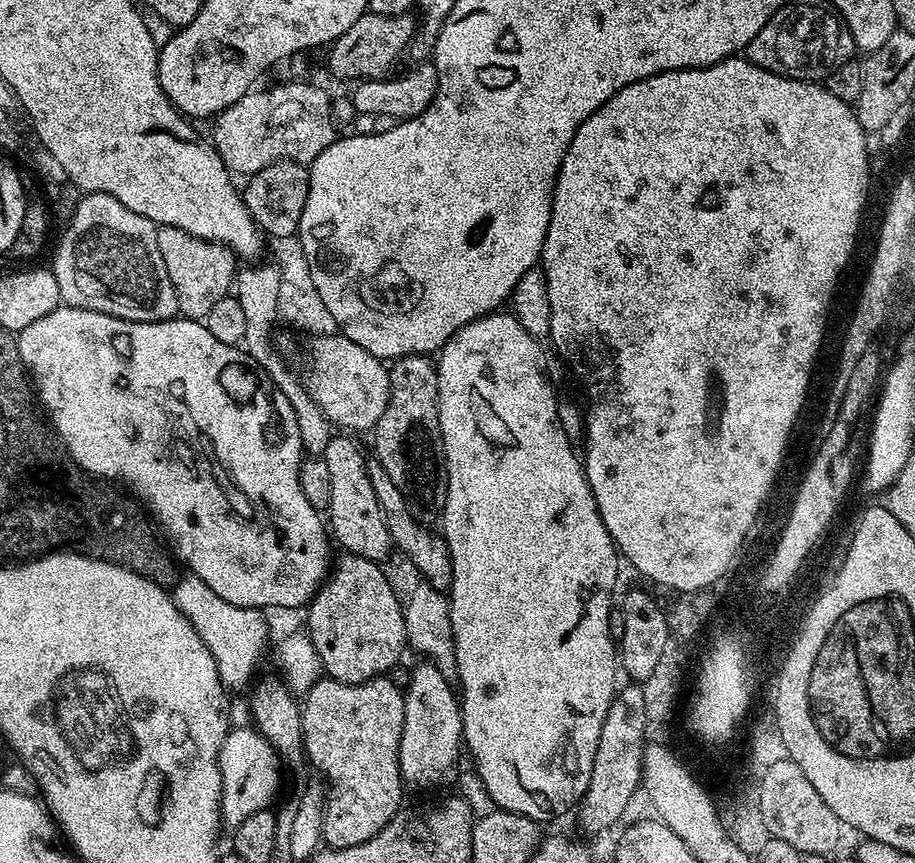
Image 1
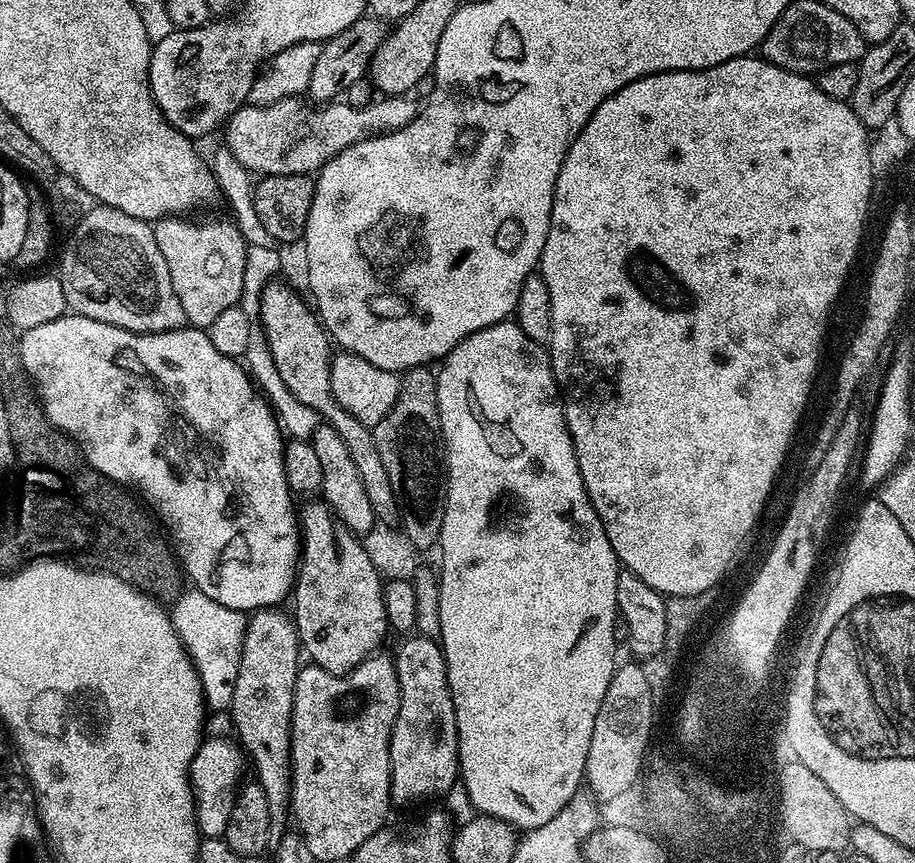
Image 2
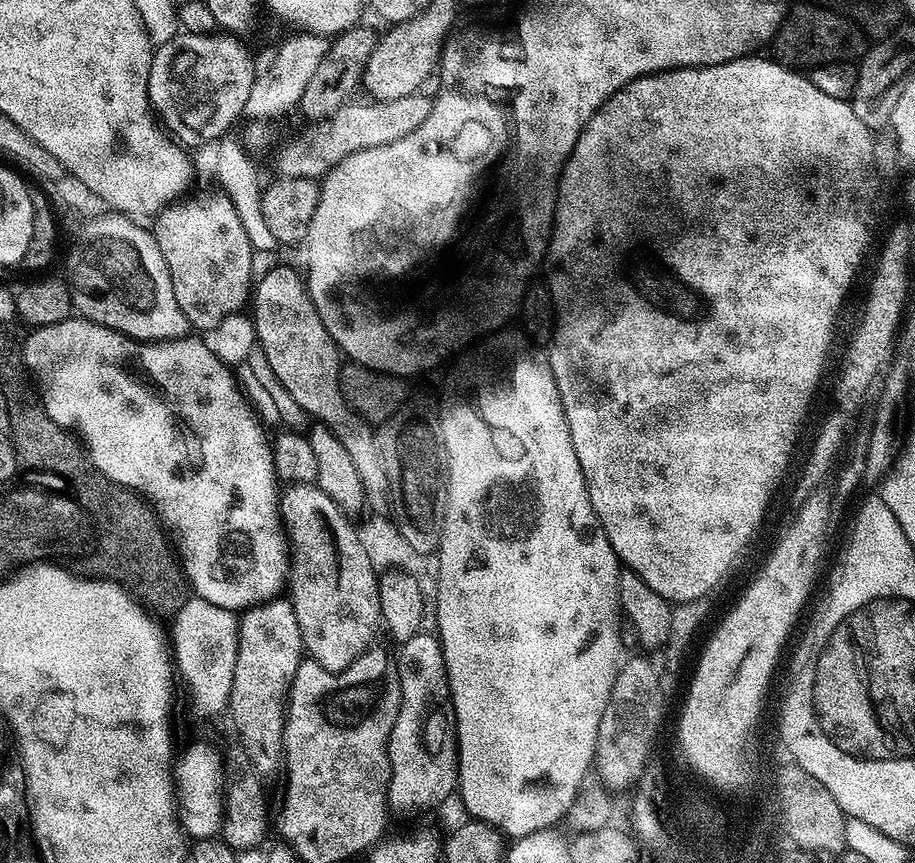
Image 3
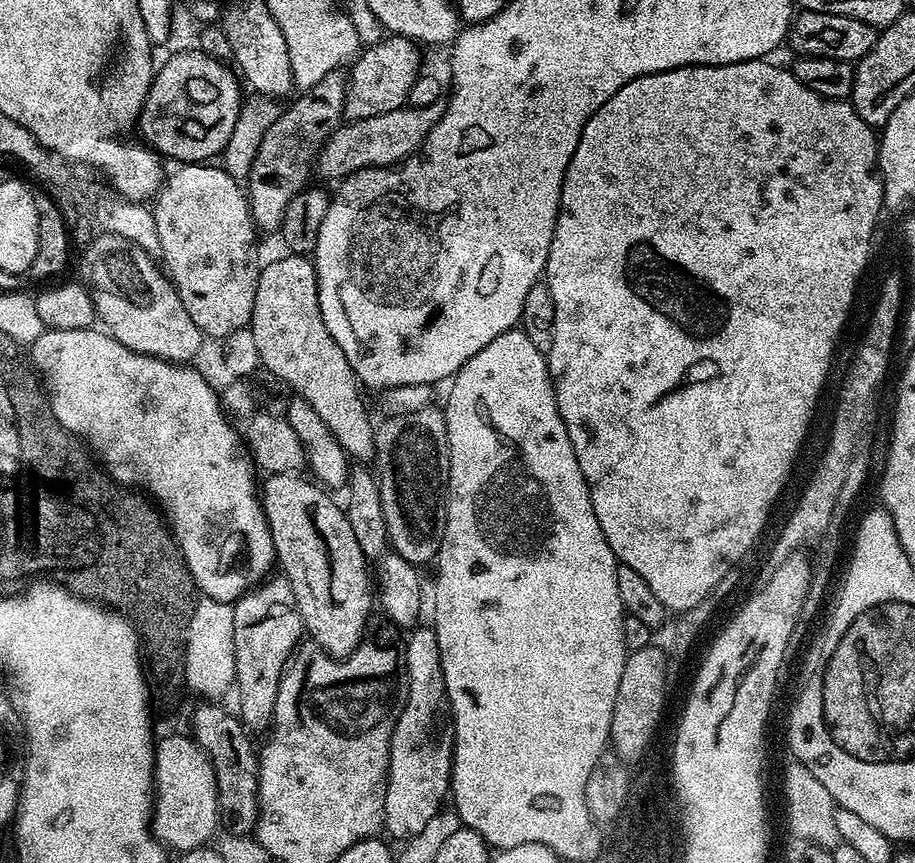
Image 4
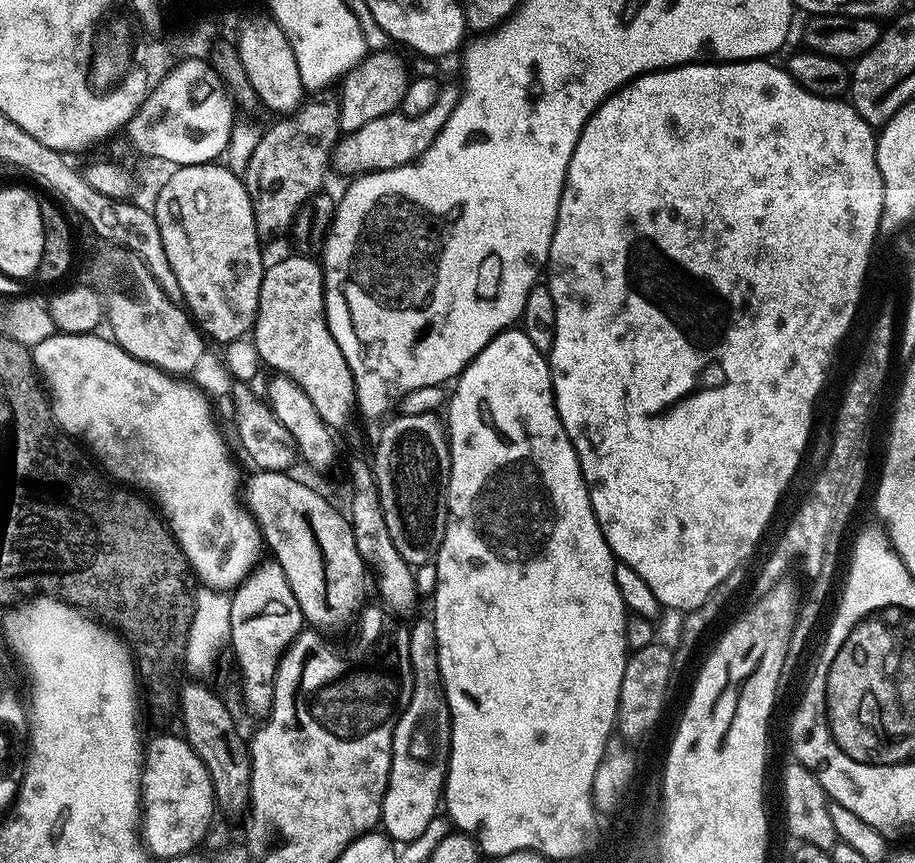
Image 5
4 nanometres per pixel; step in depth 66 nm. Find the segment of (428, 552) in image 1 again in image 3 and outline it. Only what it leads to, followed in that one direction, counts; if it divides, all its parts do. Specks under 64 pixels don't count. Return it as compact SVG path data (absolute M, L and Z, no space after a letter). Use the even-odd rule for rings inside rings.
M282 266L267 269L261 276L264 277L255 281L250 296L250 317L256 324L259 351L264 353L266 362L270 362L274 378L290 390L290 398L298 402L305 417L326 425L330 434L342 442L342 447L350 453L350 459L358 470L367 507L372 507L373 513L383 513L390 501L386 466L382 462L382 450L378 450L376 428L352 407L342 387L341 350L326 330L322 318L318 318L305 277L301 273L299 276L292 268Z

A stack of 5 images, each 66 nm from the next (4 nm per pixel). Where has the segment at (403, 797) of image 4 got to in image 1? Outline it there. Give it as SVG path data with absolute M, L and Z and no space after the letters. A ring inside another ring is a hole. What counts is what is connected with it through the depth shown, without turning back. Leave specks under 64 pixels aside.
M424 660L421 661L420 665L418 665L412 672L410 676L410 686L406 688L405 699L404 699L404 722L403 722L403 732L402 732L402 742L399 746L399 764L400 764L400 772L405 781L409 783L414 782L416 784L436 784L447 778L448 774L452 770L452 766L458 756L459 748L462 748L462 739L463 739L463 717L460 714L460 707L457 695L455 691L452 690L447 682L449 680L445 673L440 672L435 664L431 661Z

